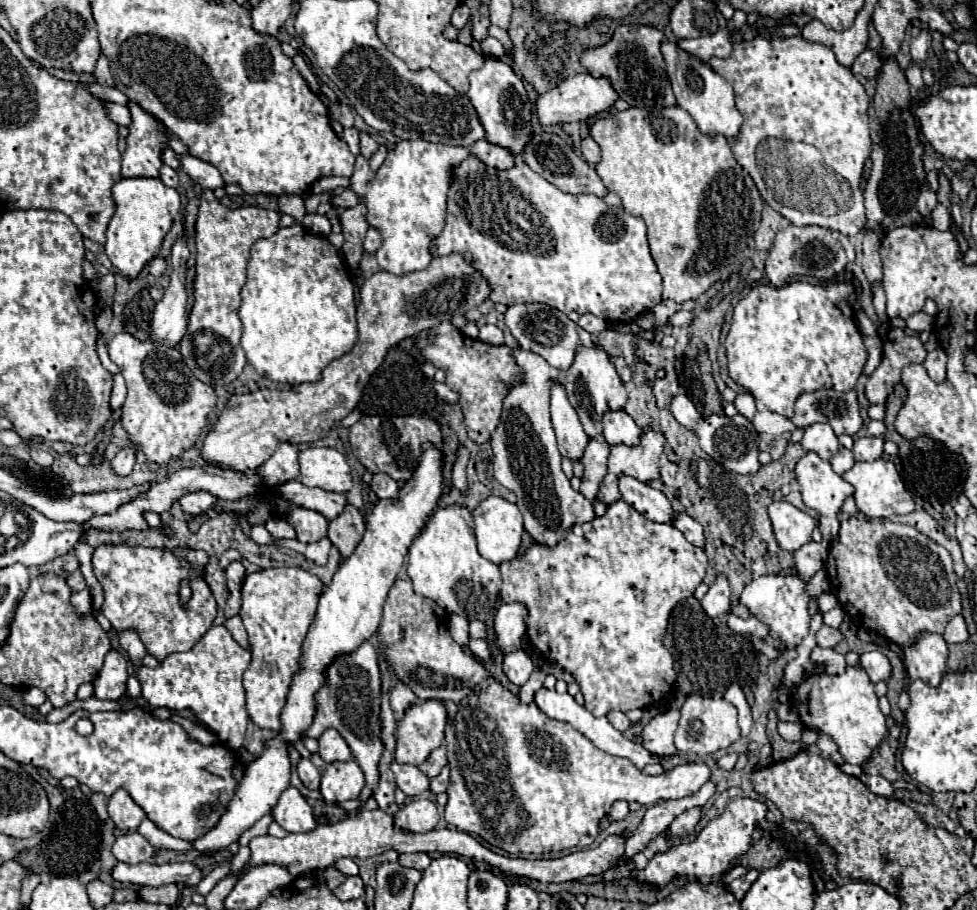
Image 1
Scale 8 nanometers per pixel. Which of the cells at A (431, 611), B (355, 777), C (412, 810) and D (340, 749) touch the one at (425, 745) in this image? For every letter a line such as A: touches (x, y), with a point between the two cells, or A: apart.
A: touches (431, 698)
B: apart
C: apart
D: apart

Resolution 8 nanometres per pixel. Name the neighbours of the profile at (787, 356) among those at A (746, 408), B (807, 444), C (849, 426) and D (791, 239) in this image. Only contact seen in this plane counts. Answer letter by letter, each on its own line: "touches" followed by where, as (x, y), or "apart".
A: touches (754, 400)
B: apart
C: touches (813, 391)
D: touches (779, 286)

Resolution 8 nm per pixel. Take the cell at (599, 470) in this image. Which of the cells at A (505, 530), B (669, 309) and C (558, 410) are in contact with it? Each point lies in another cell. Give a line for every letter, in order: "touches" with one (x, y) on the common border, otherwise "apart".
A: apart
B: apart
C: touches (585, 448)

